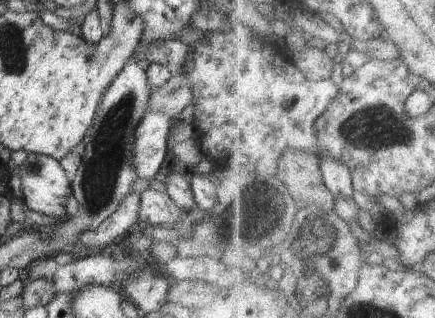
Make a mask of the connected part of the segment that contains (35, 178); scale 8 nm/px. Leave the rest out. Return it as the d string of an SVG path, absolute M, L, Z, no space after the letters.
M27 153L25 162L17 171L22 182L20 198L30 209L66 221L66 206L63 203L71 195L70 180L60 162L54 158Z

